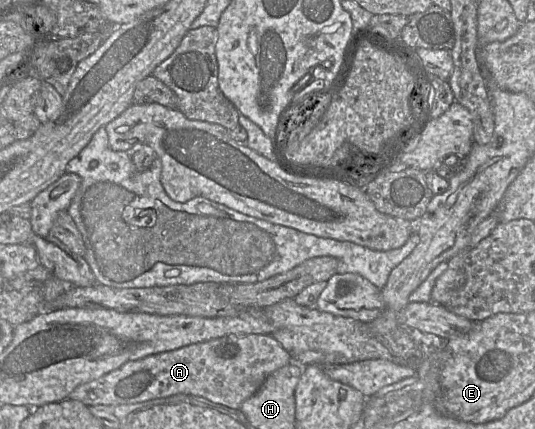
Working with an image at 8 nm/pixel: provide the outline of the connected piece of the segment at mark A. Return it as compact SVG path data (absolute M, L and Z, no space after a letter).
M230 334L128 361L95 380L79 385L67 399L80 401L88 407L116 406L186 394L239 409L246 399L260 389L271 373L290 363L293 363L291 354L272 335Z

